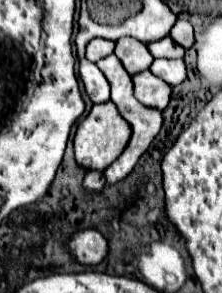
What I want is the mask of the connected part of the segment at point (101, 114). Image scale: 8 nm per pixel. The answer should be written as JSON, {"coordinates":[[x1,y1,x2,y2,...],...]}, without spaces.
{"coordinates":[[107,101,103,105,93,105,89,115,79,123,75,139,73,139,75,159,85,169,103,171,125,151,129,139,131,139,131,127,123,119,123,115,119,115,119,109,115,109,115,103]]}

